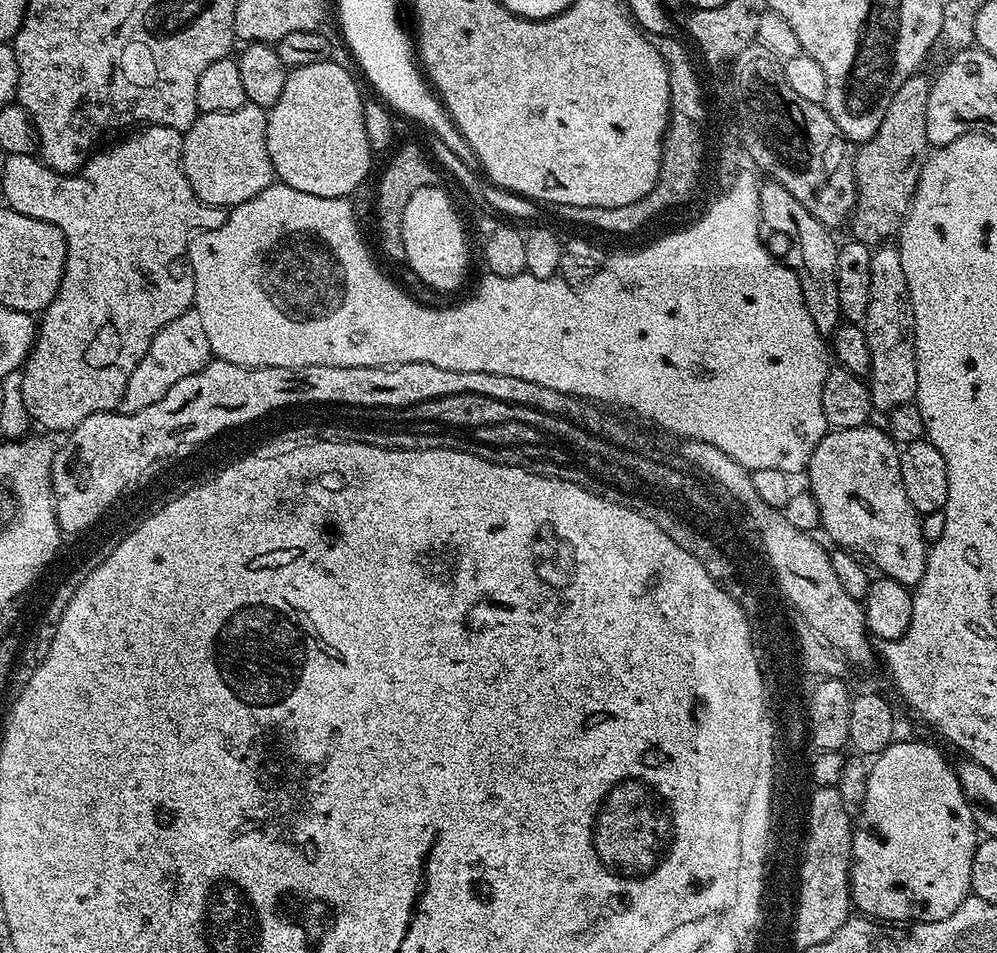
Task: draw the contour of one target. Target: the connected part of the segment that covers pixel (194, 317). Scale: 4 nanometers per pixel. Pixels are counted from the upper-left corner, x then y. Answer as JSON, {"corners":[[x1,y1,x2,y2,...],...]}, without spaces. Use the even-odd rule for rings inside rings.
{"corners":[[189,310,183,312,178,318,174,318,150,342,150,350,138,362,134,374,130,374,130,382,126,382,126,390,120,399,119,411,137,412,146,410,154,402,174,386,174,382,182,382,186,374,194,374,207,366,208,361,213,359,210,338,206,338,206,329,202,327,202,318,195,312]]}

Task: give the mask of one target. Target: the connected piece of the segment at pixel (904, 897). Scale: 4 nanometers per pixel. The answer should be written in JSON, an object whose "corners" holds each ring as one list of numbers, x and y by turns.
{"corners":[[897,739,871,761,866,802,854,824,851,881,855,911,880,922,925,924,950,918,972,891,970,866,977,843,972,805,964,797,955,767,932,744]]}

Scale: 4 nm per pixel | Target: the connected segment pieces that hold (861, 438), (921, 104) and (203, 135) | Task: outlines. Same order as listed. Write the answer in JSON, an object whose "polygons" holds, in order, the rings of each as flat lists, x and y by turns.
{"polygons":[[[866,423,857,428,829,430,822,442,818,442,808,463,807,487,820,507,820,528,836,546,859,554,873,569,881,568,879,571,883,575,912,590,920,583,928,561,928,548,920,529,921,517,914,506,910,506,910,498,906,498,902,487,900,448,883,427,872,427,871,423]],[[917,74,906,78,902,86,890,98,886,114,882,114,882,126,874,135,855,149,852,173,856,175,856,207,850,217,851,235,869,246,879,246,891,241,899,233,908,217,912,195,920,171,930,151,926,138,926,102,930,94,929,77]],[[243,104,238,110,225,112,202,112,197,115,187,132,183,133,184,145,180,164,186,178,204,204,213,204,217,210,231,210,236,205,262,194,274,182,270,150,266,146,268,113,257,104]]]}

